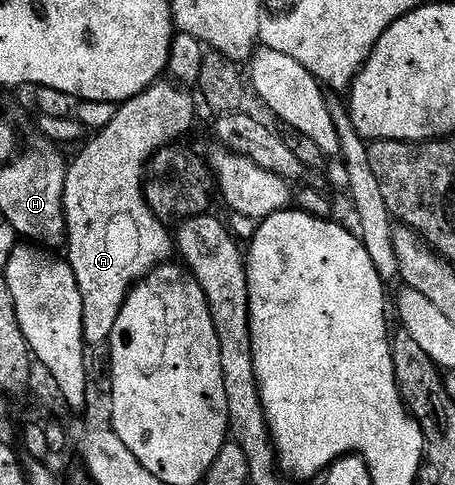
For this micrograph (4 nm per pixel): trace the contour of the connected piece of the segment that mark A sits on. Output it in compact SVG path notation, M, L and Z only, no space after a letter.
M159 81L144 93L129 99L117 108L115 117L75 159L69 160L62 194L62 208L66 214L66 242L68 262L76 277L80 300L80 330L87 344L105 344L112 329L116 329L116 317L136 284L156 267L162 266L175 254L176 243L168 232L167 224L161 223L146 203L146 164L161 147L178 141L190 131L194 123L194 99L177 82Z

